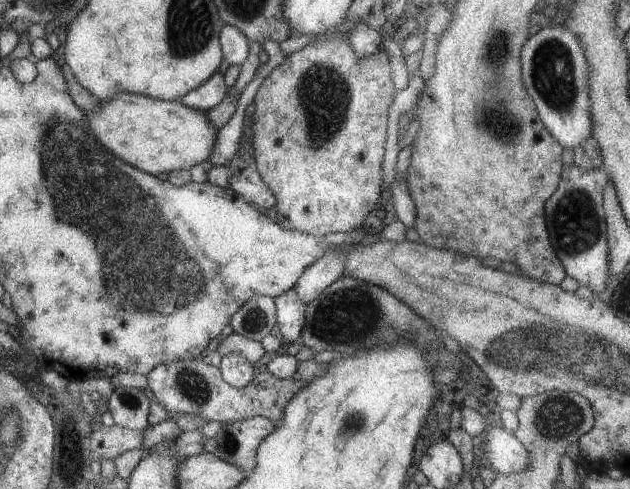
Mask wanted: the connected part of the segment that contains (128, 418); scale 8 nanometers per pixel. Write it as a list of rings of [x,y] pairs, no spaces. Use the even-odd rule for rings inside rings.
[[[119,386],[114,388],[108,398],[106,410],[110,412],[113,423],[129,430],[144,430],[149,423],[150,401],[140,388]]]

